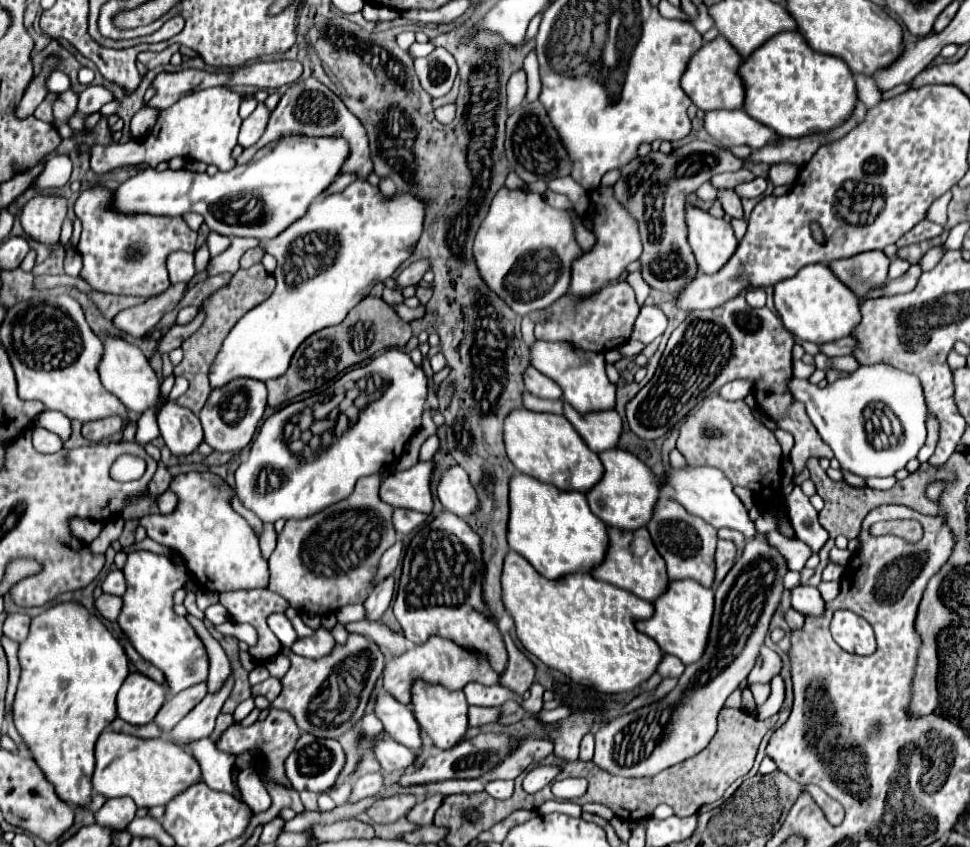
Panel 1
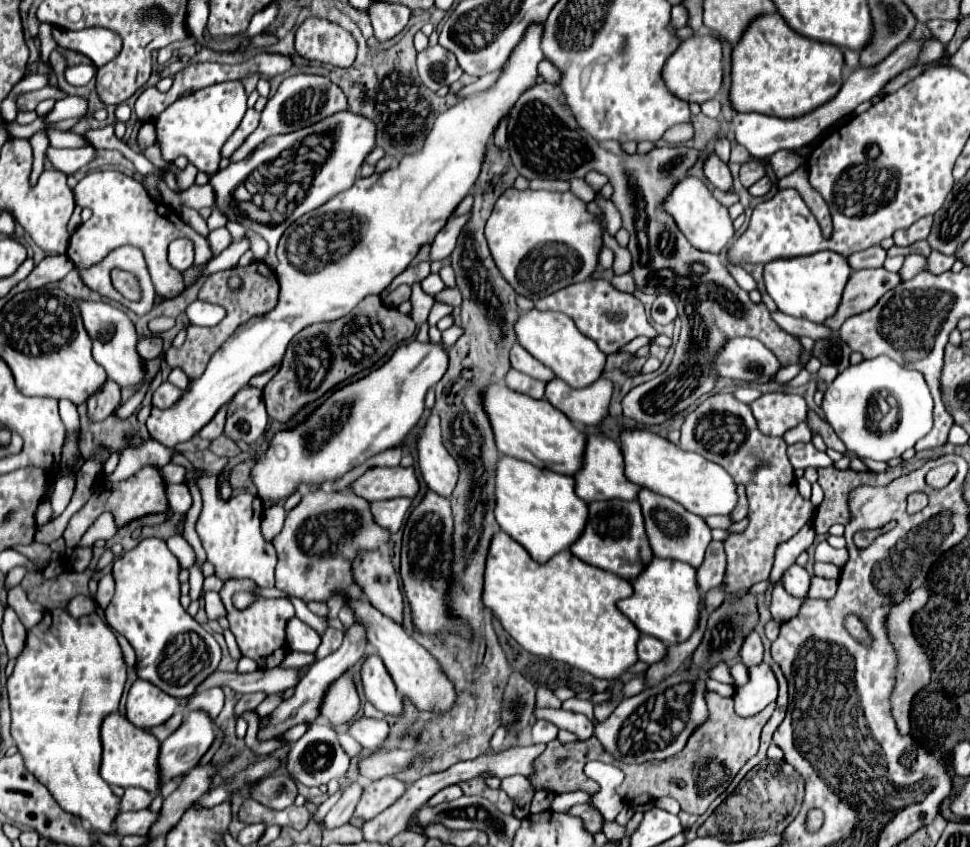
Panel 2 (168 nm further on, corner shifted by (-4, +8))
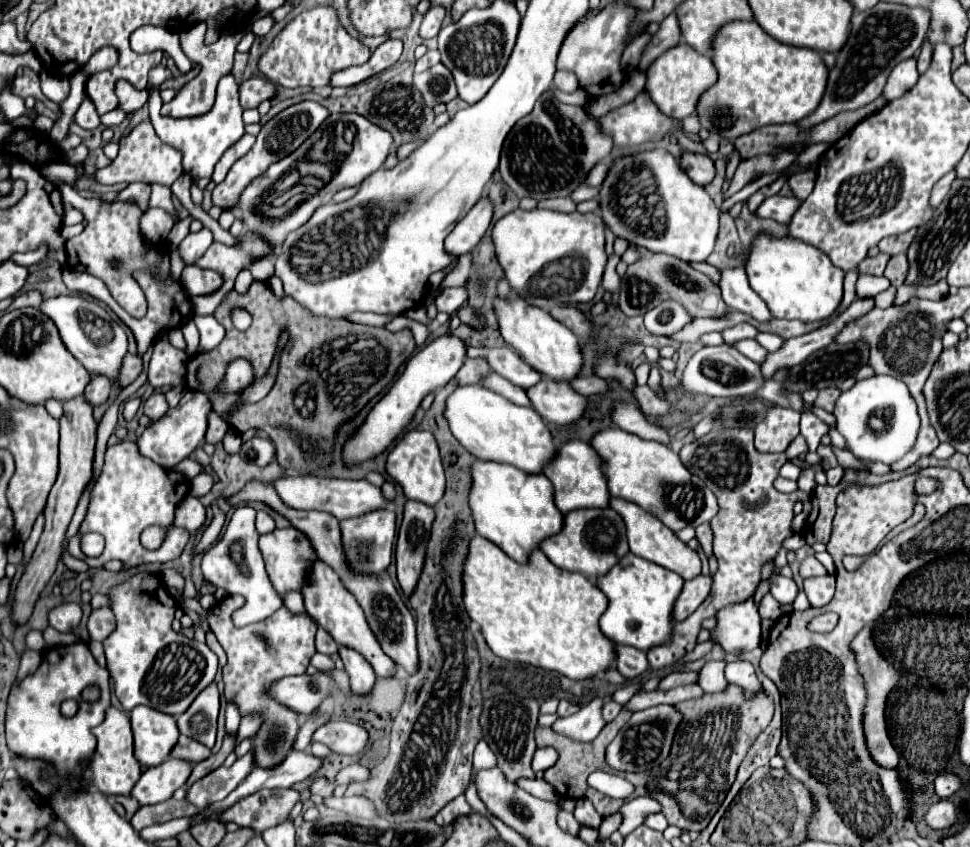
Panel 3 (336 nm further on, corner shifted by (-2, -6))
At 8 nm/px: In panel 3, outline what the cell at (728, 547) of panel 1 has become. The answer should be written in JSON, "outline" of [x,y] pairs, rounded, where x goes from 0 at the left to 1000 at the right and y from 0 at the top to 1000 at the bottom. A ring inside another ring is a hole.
{"outline":[[[721,678],[716,685],[706,687],[704,699],[698,706],[696,718],[694,718],[696,734],[702,734],[708,727],[712,727],[725,713],[725,708],[729,708],[729,704],[733,701],[733,685],[735,685],[733,680]]]}

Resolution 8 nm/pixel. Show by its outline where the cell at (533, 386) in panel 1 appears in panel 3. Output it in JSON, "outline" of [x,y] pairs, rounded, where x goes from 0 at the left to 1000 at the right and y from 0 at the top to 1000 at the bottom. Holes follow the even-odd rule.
{"outline":[[[481,410],[480,420],[484,423],[500,423],[508,439],[512,439],[514,444],[523,446],[527,453],[535,456],[535,458],[547,458],[552,456],[556,449],[558,449],[558,442],[552,439],[547,432],[543,432],[529,413],[525,411],[498,411],[494,410]]]}

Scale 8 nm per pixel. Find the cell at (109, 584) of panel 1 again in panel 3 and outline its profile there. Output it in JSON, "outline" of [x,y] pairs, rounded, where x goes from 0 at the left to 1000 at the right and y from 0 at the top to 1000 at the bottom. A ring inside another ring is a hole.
{"outline":[[[106,715],[106,718],[98,718],[90,732],[90,744],[92,744],[92,751],[94,756],[100,756],[100,758],[106,758],[119,741],[119,730],[116,730],[116,723]]]}

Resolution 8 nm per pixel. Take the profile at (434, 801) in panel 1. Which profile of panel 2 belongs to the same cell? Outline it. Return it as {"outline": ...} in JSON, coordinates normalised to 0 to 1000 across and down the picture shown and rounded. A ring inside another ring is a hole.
{"outline":[[[469,926],[469,928],[463,928],[463,930],[457,930],[453,937],[448,937],[444,945],[442,945],[442,949],[444,952],[448,952],[448,949],[455,949],[455,947],[459,947],[459,945],[469,945],[469,942],[473,942],[477,935],[475,935],[475,930]]]}

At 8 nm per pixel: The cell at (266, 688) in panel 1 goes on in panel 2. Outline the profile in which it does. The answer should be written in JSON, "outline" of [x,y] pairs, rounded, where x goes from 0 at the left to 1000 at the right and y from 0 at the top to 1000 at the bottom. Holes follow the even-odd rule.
{"outline":[[[253,819],[253,822],[248,822],[246,829],[242,831],[242,848],[246,848],[251,841],[263,838],[271,826],[273,826],[273,819]]]}

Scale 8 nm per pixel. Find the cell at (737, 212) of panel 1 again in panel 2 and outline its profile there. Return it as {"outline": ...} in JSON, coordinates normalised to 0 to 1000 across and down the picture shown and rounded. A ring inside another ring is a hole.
{"outline":[[[733,179],[733,182],[725,189],[725,205],[727,205],[727,210],[729,210],[737,222],[741,222],[741,224],[745,224],[745,227],[754,224],[754,217],[756,217],[754,203],[752,203],[749,194],[739,187],[737,179]]]}

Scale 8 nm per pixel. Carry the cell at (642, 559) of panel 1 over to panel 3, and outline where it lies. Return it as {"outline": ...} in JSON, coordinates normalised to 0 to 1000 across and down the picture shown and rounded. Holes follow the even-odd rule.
{"outline":[[[607,600],[607,602],[591,602],[582,609],[580,628],[564,635],[558,642],[558,649],[564,659],[580,673],[597,675],[609,687],[624,680],[642,656],[648,654],[646,647],[646,623],[642,612],[632,600]],[[597,633],[597,640],[595,640]]]}

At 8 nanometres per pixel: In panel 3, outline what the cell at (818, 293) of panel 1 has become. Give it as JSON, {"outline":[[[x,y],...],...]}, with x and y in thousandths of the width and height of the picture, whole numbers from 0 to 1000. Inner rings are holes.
{"outline":[[[785,276],[778,283],[776,298],[770,307],[770,326],[774,340],[795,366],[797,375],[844,380],[857,375],[869,354],[871,321],[853,307],[853,302],[818,281],[793,281]]]}

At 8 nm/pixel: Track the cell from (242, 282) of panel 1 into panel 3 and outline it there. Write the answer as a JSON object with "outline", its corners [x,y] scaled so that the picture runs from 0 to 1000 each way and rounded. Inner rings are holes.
{"outline":[[[261,333],[257,338],[257,342],[253,347],[246,347],[242,340],[232,349],[232,354],[226,359],[226,364],[220,371],[224,375],[226,383],[232,385],[234,394],[230,399],[230,404],[226,409],[222,409],[218,416],[207,416],[195,423],[193,427],[193,456],[197,460],[207,460],[207,463],[218,463],[224,451],[228,449],[232,432],[236,430],[236,425],[240,423],[257,423],[263,430],[263,446],[270,446],[277,436],[279,427],[285,417],[286,401],[290,387],[294,385],[298,390],[298,404],[290,418],[290,430],[288,430],[288,444],[284,456],[279,458],[279,463],[265,477],[248,477],[244,482],[238,482],[242,472],[246,472],[244,468],[236,468],[234,472],[228,472],[228,486],[236,486],[236,501],[244,508],[244,510],[253,510],[257,505],[265,505],[277,512],[277,517],[284,524],[286,531],[286,543],[290,548],[292,555],[325,555],[331,550],[339,548],[339,536],[341,536],[341,527],[343,527],[343,512],[345,505],[354,498],[360,496],[366,486],[370,486],[385,468],[389,468],[395,458],[399,458],[403,453],[403,449],[407,446],[411,432],[428,416],[428,401],[424,397],[422,390],[403,394],[397,387],[387,387],[387,385],[376,385],[376,383],[366,383],[360,380],[356,375],[352,378],[343,378],[343,375],[333,375],[333,373],[321,373],[319,368],[314,368],[302,352],[292,352],[286,354],[284,347],[279,345],[279,340],[273,333]],[[238,361],[253,361],[257,366],[257,371],[261,373],[259,385],[253,392],[246,392],[236,375],[236,366]]]}

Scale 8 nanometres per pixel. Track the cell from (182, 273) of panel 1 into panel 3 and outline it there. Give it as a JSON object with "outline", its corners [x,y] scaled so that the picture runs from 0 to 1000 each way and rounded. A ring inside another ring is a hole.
{"outline":[[[209,269],[201,276],[195,276],[182,290],[182,298],[185,298],[187,307],[191,309],[191,314],[197,314],[197,312],[201,312],[201,307],[205,307],[205,302],[209,302],[209,298],[215,293],[215,288],[220,288],[220,276],[215,269]]]}

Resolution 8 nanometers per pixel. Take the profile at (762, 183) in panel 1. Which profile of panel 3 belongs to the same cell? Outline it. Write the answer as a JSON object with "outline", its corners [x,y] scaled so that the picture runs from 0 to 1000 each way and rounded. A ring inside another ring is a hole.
{"outline":[[[799,229],[799,231],[795,231],[795,234],[791,234],[782,246],[780,246],[780,255],[782,257],[797,257],[797,260],[801,260],[801,262],[805,262],[805,264],[811,264],[813,260],[815,260],[815,255],[820,253],[820,248],[824,246],[824,236],[822,234],[809,234],[809,231],[803,231],[803,229]]]}

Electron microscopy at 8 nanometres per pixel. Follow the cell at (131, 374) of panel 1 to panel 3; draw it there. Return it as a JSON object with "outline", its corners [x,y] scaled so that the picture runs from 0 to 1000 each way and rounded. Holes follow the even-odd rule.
{"outline":[[[69,347],[69,349],[44,354],[40,366],[44,371],[48,371],[59,383],[65,406],[88,432],[88,437],[92,442],[110,444],[116,453],[121,453],[127,420],[131,418],[133,404],[131,404],[131,394],[127,392],[127,387],[112,373],[110,366],[106,366],[96,354],[90,354],[79,347]]]}

